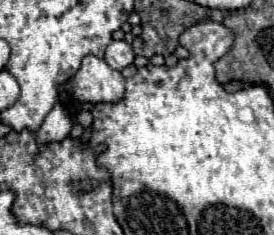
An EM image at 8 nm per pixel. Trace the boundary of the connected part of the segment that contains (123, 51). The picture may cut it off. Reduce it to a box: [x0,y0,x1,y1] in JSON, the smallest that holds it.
[104,40,134,70]

